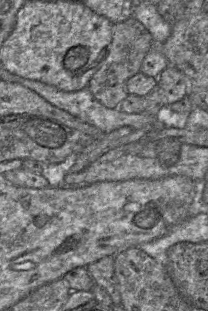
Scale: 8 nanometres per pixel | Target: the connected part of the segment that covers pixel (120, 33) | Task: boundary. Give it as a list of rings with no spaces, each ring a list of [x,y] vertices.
[[[130,17],[113,24],[107,55],[87,84],[95,99],[108,108],[118,109],[118,104],[129,95],[126,89],[127,80],[140,72],[142,61],[153,44],[152,35],[135,18]]]

